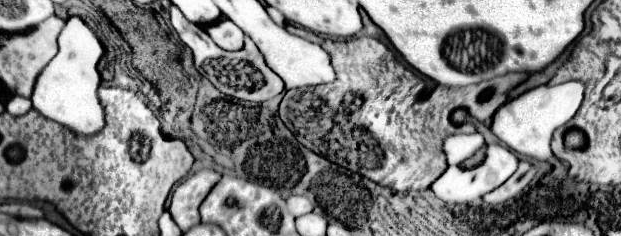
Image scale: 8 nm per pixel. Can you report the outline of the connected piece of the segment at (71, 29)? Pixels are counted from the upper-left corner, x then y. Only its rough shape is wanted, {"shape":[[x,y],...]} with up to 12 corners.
{"shape":[[70,17],[32,105],[76,135],[106,127],[104,49]]}

